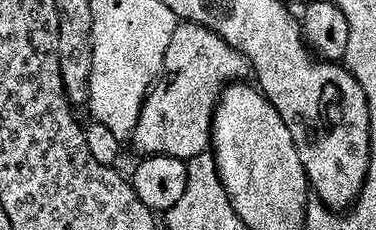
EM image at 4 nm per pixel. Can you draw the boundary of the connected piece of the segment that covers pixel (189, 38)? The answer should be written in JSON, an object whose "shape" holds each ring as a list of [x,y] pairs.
{"shape":[[[192,24],[178,25],[175,36],[171,36],[171,48],[167,48],[165,69],[161,77],[153,83],[153,89],[145,97],[141,105],[139,124],[135,128],[131,145],[150,158],[178,158],[180,162],[188,164],[192,158],[206,153],[210,149],[213,136],[213,113],[217,111],[217,101],[221,98],[225,87],[240,83],[250,77],[251,67],[244,54],[240,54],[227,40],[215,36],[202,26]]]}

